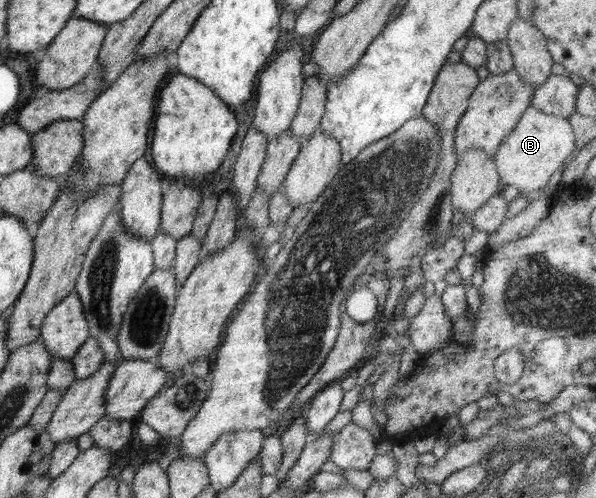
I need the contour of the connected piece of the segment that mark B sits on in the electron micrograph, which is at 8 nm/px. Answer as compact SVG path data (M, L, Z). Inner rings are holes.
M530 105L523 111L516 128L504 139L492 159L500 180L506 186L512 186L521 193L538 191L548 185L552 173L564 167L564 160L569 159L576 146L576 137L568 119L547 115Z

